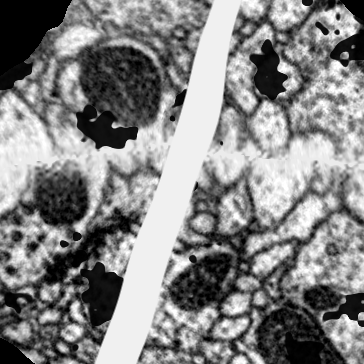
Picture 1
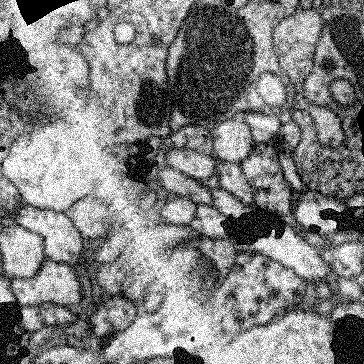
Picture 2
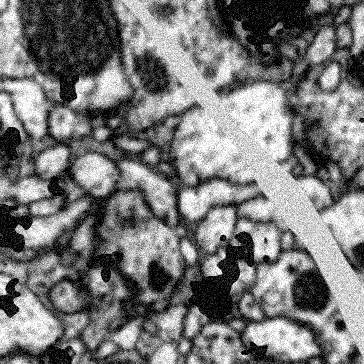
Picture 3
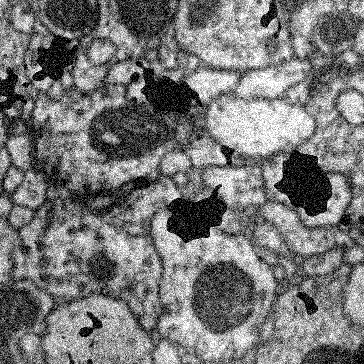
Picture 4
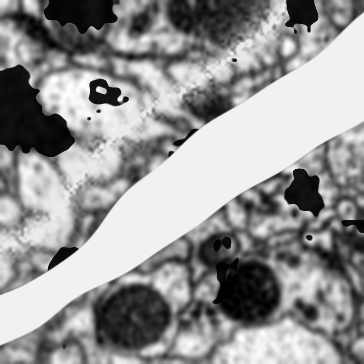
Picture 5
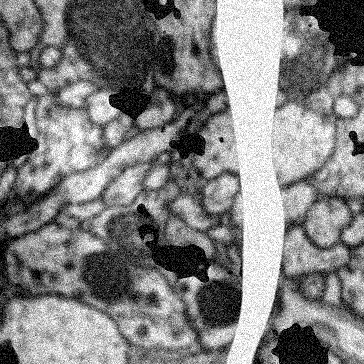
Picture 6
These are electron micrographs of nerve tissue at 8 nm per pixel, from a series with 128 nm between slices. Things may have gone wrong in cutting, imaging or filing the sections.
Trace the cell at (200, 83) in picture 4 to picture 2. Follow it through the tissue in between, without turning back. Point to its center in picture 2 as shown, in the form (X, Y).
(199, 166)

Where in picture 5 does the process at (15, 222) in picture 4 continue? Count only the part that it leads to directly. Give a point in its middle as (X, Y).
(363, 262)

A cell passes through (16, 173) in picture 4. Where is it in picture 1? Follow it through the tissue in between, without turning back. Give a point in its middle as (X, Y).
(49, 315)

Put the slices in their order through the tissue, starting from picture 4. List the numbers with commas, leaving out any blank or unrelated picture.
4, 1, 5, 6, 2, 3

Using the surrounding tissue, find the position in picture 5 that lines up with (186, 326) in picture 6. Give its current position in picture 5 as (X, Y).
(169, 338)

